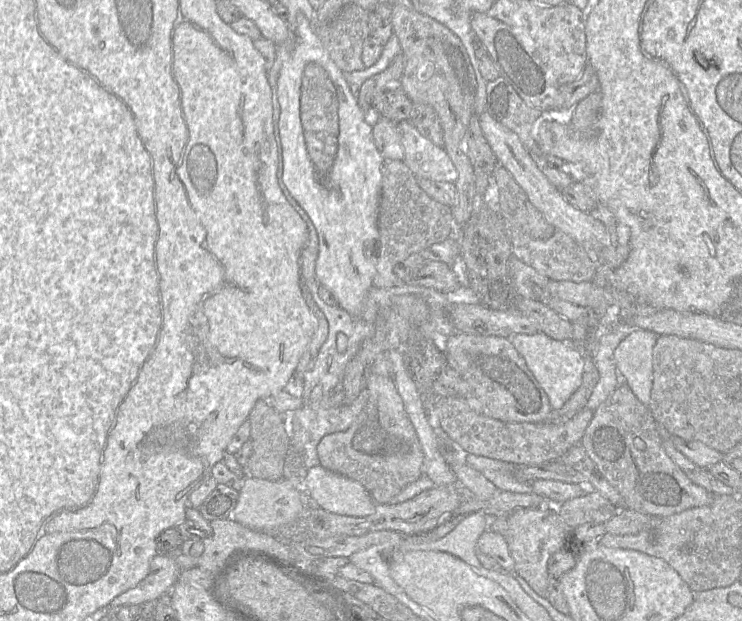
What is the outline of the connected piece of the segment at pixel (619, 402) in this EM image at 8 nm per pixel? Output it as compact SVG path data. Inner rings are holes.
M619 385L594 411L580 443L602 476L620 493L626 509L650 516L667 517L690 508L709 505L716 497L705 488L693 483L666 454L658 431L658 423L649 407L642 404L625 385Z

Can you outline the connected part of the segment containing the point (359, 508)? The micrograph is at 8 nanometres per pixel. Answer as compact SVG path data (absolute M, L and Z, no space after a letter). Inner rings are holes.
M321 465L308 469L305 485L316 505L338 515L366 516L372 514L377 505L359 482Z

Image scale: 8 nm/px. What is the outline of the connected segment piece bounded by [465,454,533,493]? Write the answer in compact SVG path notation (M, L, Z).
M473 454L466 455L465 461L492 482L499 491L533 493L531 483L521 482L515 478L515 465L512 463Z

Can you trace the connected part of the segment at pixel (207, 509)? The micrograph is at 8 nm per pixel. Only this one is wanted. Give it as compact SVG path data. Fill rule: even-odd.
M218 483L198 510L208 522L230 518L238 497L239 491L225 484Z

